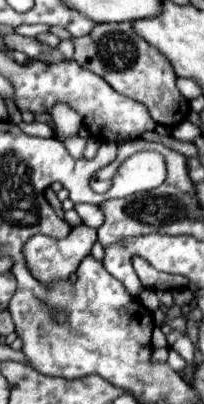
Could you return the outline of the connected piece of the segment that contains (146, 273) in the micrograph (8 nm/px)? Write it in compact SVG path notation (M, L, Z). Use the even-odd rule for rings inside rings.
M140 256L132 258L134 272L138 274L140 282L144 288L152 288L152 290L178 290L178 288L186 288L188 280L182 276L170 276L170 274L162 274L158 270L154 270L152 266Z

